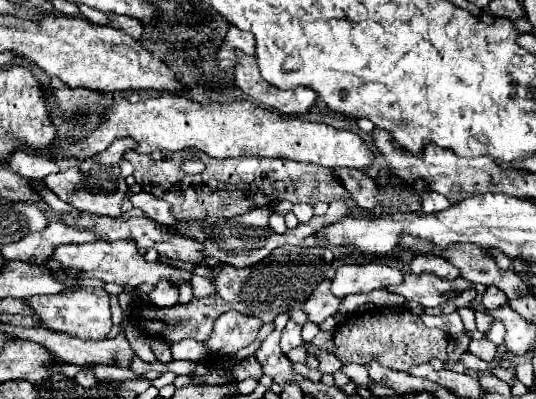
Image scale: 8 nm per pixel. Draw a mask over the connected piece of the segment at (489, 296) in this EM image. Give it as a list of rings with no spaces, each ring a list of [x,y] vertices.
[[[490,286],[484,296],[482,296],[482,304],[492,310],[492,308],[500,308],[500,306],[506,306],[508,304],[508,298],[504,296],[504,292],[498,292],[498,288]]]

